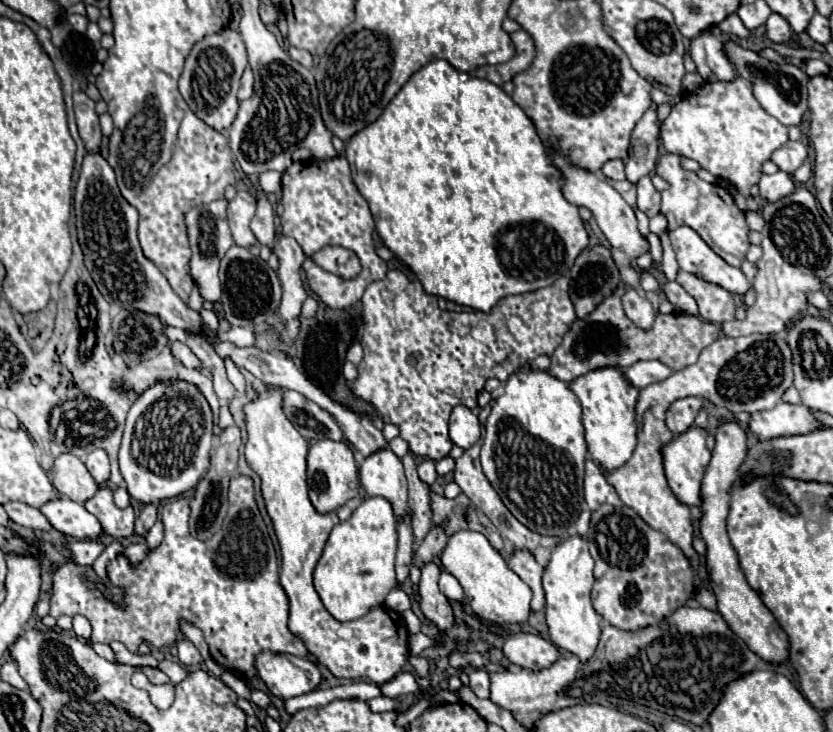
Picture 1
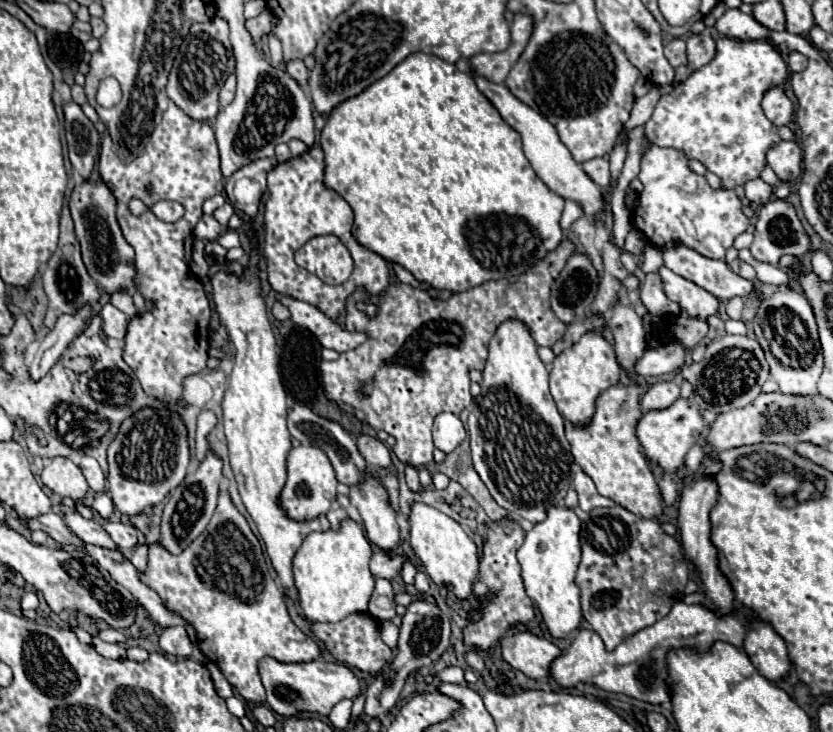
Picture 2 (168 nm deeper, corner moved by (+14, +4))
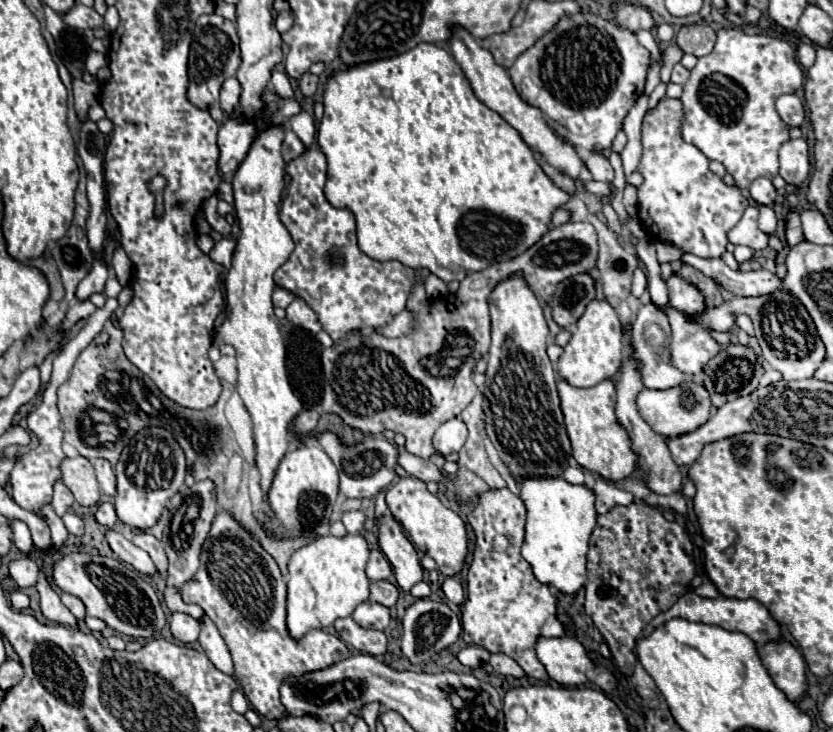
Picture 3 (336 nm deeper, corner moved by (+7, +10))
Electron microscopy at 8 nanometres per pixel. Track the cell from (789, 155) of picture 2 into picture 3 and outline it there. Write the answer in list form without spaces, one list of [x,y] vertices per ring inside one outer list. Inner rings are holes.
[[[803,138],[789,140],[779,150],[779,176],[793,186],[799,186],[807,180],[811,164],[809,164],[809,148]]]

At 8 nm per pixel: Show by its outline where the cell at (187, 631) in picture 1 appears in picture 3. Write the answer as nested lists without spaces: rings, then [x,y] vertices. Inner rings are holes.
[[[67,512],[67,514],[63,516],[63,522],[65,522],[65,528],[69,530],[69,534],[77,534],[77,536],[83,534],[83,520],[81,520],[77,514]]]

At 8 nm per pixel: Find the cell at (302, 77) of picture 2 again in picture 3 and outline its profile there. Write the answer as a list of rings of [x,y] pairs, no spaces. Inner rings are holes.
[[[303,74],[303,78],[299,80],[299,88],[303,92],[303,96],[313,96],[317,90],[317,76],[315,74]]]

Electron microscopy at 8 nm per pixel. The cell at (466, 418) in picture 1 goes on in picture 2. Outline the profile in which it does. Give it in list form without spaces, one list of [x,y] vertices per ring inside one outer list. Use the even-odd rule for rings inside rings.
[[[442,412],[434,418],[434,444],[436,448],[440,448],[442,452],[452,452],[464,438],[466,438],[466,430],[462,420],[452,414],[452,412]]]

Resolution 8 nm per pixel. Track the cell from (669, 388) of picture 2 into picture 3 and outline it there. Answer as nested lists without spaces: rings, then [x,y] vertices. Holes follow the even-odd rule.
[[[645,304],[639,308],[639,312],[633,320],[631,346],[633,346],[633,360],[639,366],[639,374],[641,374],[645,388],[665,390],[665,388],[683,384],[685,374],[671,364],[671,328],[669,328],[667,314],[661,312],[655,304]]]

